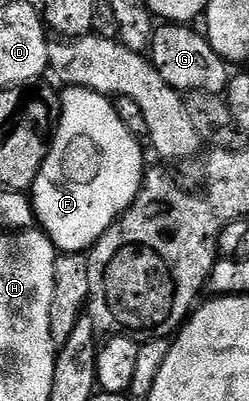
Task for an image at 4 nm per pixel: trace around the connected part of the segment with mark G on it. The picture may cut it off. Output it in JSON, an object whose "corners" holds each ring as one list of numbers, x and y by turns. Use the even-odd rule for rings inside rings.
{"corners":[[163,22,156,27,151,35,149,59,151,65,169,82,169,86,176,88,180,94,189,92,208,92,223,96,226,93,233,75,227,61,213,50,206,35,202,31,194,32,194,27,183,22]]}

